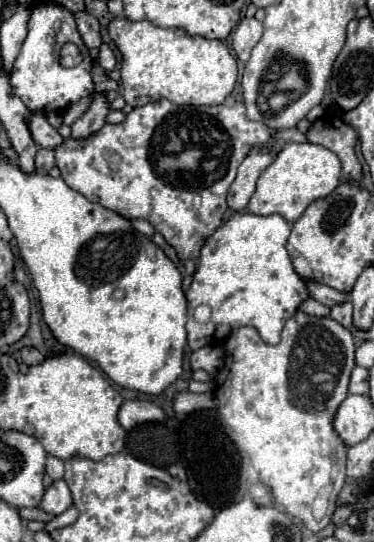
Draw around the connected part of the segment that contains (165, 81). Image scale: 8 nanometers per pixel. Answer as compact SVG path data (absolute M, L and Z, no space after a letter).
M127 18L111 20L109 36L123 56L121 84L129 106L147 104L147 96L151 100L167 98L175 104L213 106L223 104L235 86L237 62L221 40L189 36L183 30L159 28L149 20L133 22Z

